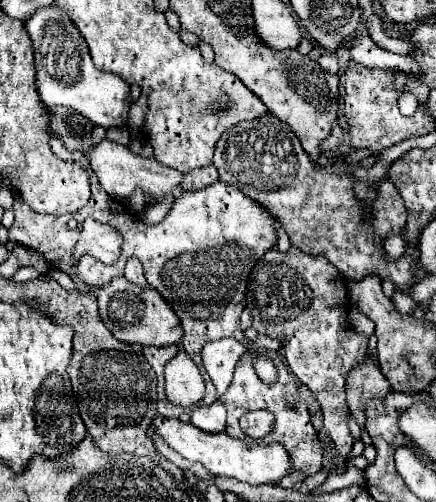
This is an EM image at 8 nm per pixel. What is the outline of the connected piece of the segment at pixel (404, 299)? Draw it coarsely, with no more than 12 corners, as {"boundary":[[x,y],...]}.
{"boundary":[[395,291],[392,301],[398,312],[412,314],[418,306],[408,294]]}

